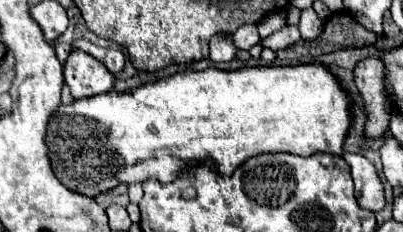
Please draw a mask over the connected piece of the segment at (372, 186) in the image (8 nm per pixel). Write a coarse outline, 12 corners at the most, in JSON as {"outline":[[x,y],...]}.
{"outline":[[344,154],[352,166],[356,200],[380,212],[384,186],[362,154]]}

